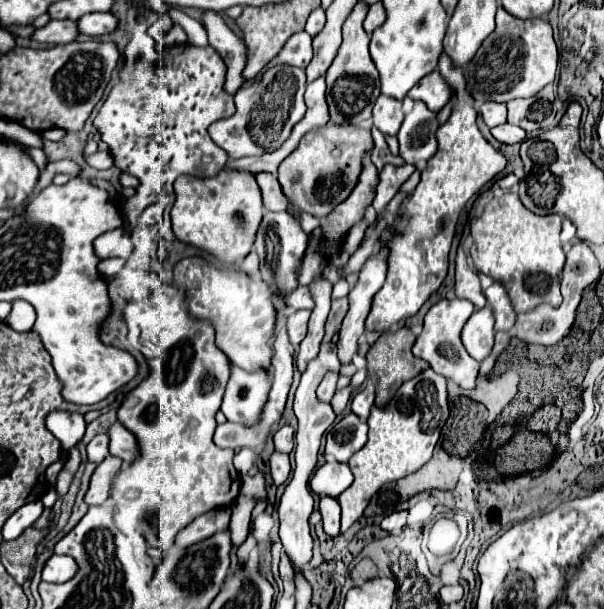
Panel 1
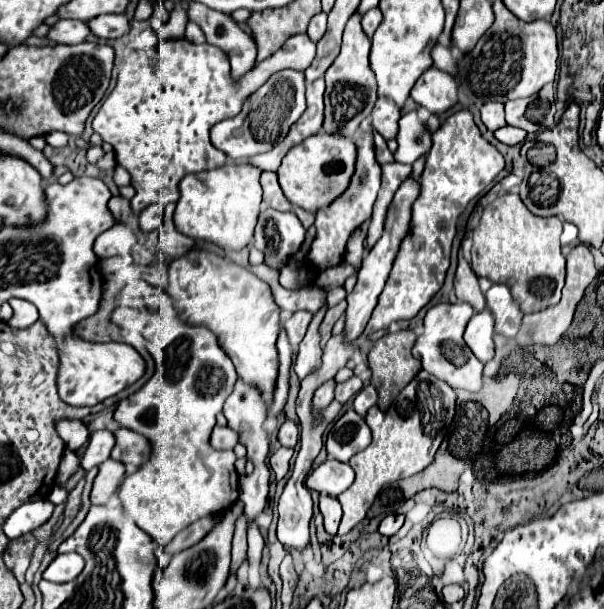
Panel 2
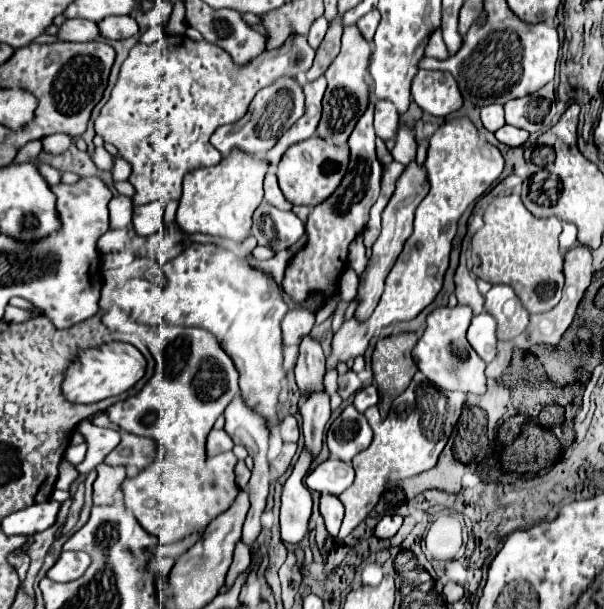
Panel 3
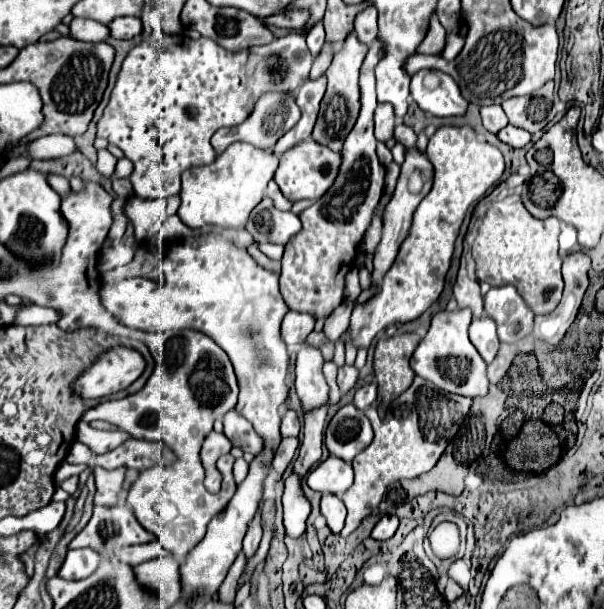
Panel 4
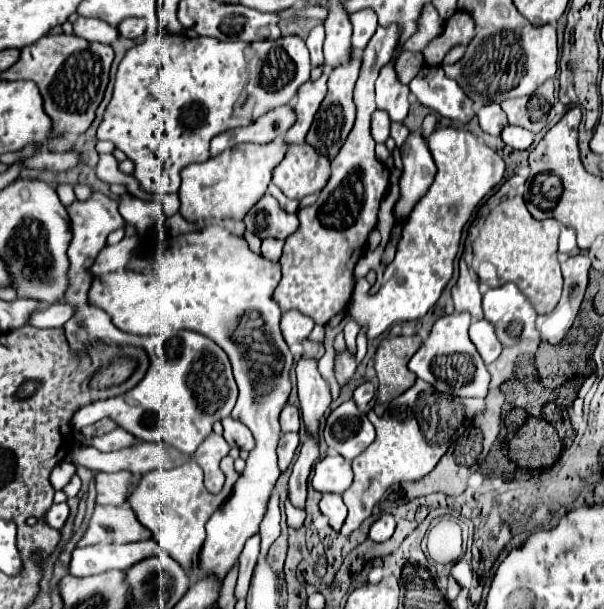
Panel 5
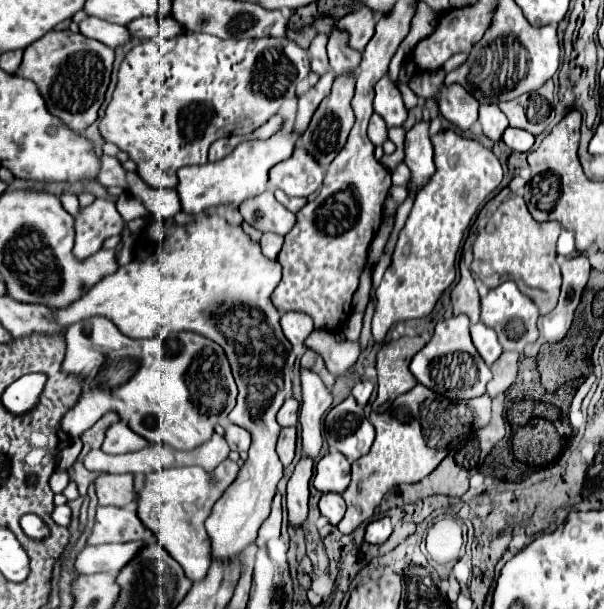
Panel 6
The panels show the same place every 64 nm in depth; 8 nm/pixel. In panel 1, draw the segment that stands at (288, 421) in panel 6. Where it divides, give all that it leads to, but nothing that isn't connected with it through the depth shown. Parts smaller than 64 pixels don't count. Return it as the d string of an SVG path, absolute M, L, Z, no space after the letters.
M282 426L274 434L274 446L276 446L276 450L290 454L294 450L294 434L296 434L296 430L292 426Z

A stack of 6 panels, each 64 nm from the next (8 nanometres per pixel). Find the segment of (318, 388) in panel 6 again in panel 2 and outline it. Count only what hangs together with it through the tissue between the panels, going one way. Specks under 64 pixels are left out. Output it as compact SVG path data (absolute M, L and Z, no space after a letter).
M326 306L314 314L312 324L310 324L306 336L304 336L304 340L300 342L300 350L298 350L296 364L294 364L294 372L298 374L300 380L304 380L304 376L316 372L318 366L320 366L320 360L322 360L322 348L320 348L318 324L322 322L324 312L326 312Z

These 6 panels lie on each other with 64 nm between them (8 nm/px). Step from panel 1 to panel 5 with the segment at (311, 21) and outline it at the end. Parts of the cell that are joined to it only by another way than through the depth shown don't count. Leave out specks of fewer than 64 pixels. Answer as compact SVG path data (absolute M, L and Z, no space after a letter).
M316 26L308 40L306 40L306 46L310 50L310 58L312 58L312 66L322 66L324 64L324 54L322 54L322 46L324 46L324 26Z

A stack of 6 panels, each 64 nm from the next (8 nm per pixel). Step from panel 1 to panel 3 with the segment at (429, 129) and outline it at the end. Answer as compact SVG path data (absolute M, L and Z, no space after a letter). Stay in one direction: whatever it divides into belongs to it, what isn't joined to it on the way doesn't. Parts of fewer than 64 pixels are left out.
M400 124L398 136L396 136L396 146L392 150L394 160L400 164L408 164L416 156L416 146L418 146L418 140L414 138L414 132L406 124Z

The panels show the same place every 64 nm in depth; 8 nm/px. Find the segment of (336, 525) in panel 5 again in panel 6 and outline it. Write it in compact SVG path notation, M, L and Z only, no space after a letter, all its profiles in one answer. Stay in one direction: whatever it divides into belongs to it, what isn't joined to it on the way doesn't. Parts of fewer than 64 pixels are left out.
M330 492L330 494L322 494L320 498L320 512L322 516L326 516L332 524L338 524L340 518L344 516L346 512L346 504L344 504L344 498L336 492Z

